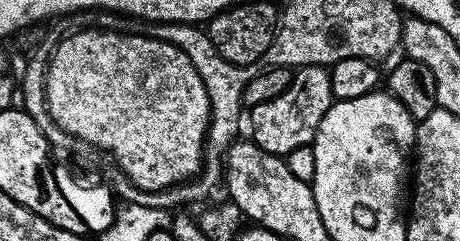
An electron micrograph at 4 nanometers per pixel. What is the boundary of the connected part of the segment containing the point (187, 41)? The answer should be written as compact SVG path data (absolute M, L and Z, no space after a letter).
M145 23L144 34L159 41L169 42L191 59L195 65L203 85L206 86L207 97L210 98L210 126L207 128L206 146L228 148L238 138L237 126L243 123L243 89L247 87L247 81L255 77L258 72L256 66L236 67L228 63L213 47L208 34L200 26L191 23Z

